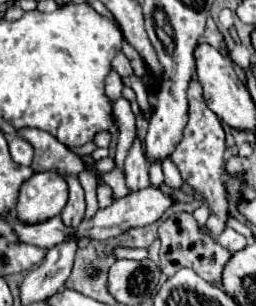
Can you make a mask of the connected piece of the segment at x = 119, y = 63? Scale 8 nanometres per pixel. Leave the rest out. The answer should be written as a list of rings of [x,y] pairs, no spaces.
[[[122,51],[114,57],[112,67],[120,73],[120,77],[130,77],[130,75],[134,75],[134,69],[132,69],[132,65],[130,65],[130,59],[128,59]]]

